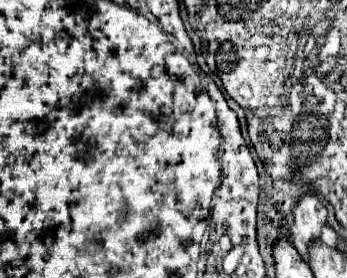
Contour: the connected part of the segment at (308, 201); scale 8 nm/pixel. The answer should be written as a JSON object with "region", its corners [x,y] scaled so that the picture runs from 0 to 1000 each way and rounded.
{"region":[[[905,698],[876,705],[847,748],[841,878],[853,885],[865,921],[888,921],[893,878],[922,856],[928,820],[939,813],[939,777],[939,741]]]}

